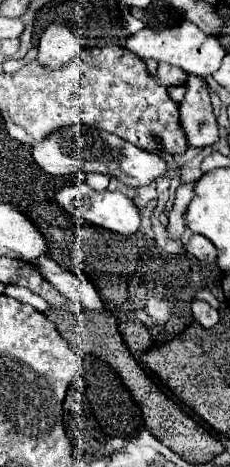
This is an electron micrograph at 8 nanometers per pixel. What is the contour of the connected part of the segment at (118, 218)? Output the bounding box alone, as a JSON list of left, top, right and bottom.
[55,183,141,235]

